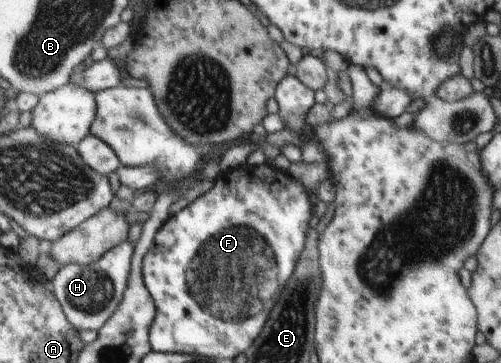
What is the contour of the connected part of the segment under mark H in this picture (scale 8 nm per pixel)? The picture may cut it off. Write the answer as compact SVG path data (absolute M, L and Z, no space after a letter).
M120 243L87 265L69 264L58 270L50 282L54 296L62 303L70 324L78 330L98 330L122 300L133 255L132 243Z

